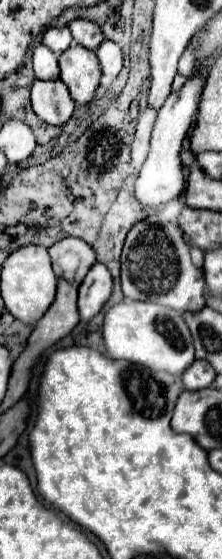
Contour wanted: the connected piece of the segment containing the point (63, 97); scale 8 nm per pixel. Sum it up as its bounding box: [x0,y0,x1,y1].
[32,80,76,126]

